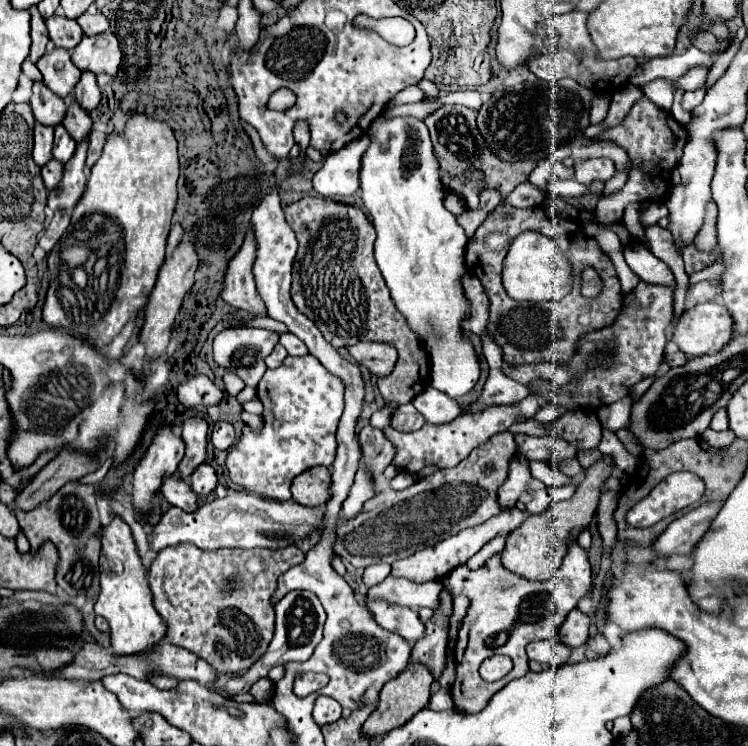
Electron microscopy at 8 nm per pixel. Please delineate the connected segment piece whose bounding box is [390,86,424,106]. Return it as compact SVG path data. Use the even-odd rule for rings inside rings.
M412 86L412 88L404 88L404 92L400 92L400 96L396 96L390 106L396 106L396 104L408 104L408 102L420 102L424 98L424 92L418 88L418 86Z

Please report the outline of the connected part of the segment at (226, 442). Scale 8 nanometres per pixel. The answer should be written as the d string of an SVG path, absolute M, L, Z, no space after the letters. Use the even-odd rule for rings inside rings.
M216 422L212 428L212 444L218 450L228 450L236 442L236 432L230 422Z

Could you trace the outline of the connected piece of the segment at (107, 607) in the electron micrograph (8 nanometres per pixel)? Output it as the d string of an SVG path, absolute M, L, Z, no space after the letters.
M112 516L112 522L100 528L98 540L102 544L100 552L102 592L98 596L98 602L94 604L94 614L100 614L108 620L112 648L116 654L144 652L164 638L166 624L152 606L152 592L144 578L144 566L136 552L130 526L120 516Z

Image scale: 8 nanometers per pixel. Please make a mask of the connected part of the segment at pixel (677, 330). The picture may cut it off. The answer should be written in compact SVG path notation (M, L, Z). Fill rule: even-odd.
M714 302L696 304L690 310L684 310L676 320L672 330L672 342L688 356L714 354L722 350L732 338L732 316L730 312Z

